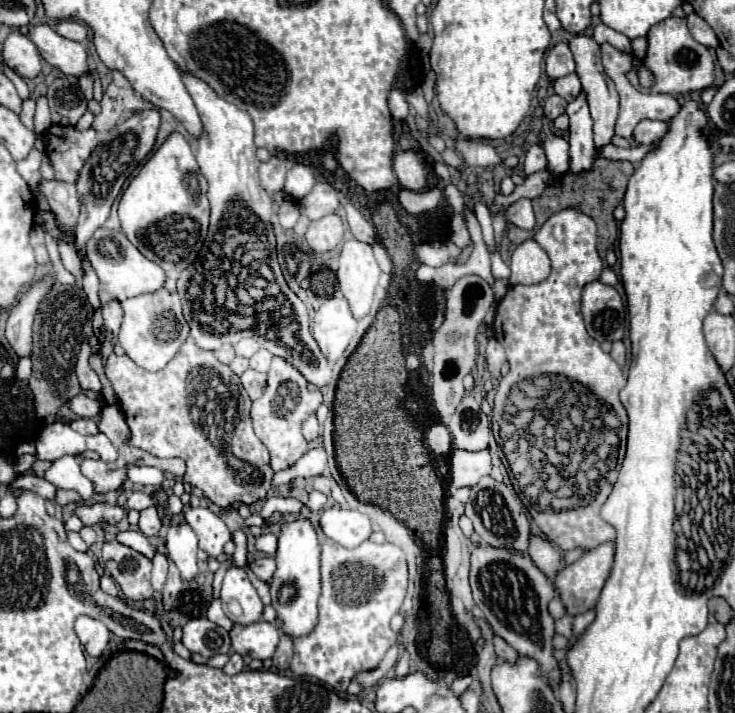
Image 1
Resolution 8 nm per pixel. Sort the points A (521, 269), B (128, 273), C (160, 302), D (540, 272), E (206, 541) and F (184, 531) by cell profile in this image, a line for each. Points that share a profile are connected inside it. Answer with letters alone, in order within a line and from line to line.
A D
B
C
E
F

